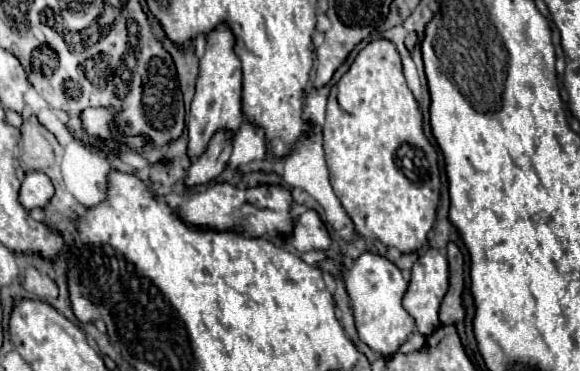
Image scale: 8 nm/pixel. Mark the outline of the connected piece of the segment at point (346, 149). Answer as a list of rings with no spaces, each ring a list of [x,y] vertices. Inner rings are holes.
[[[379,38],[369,42],[353,60],[339,84],[331,88],[323,128],[323,146],[331,174],[331,186],[345,212],[365,240],[381,240],[399,252],[415,252],[427,242],[427,232],[435,224],[441,178],[437,152],[429,144],[421,126],[419,106],[405,82],[401,58],[393,42]]]

